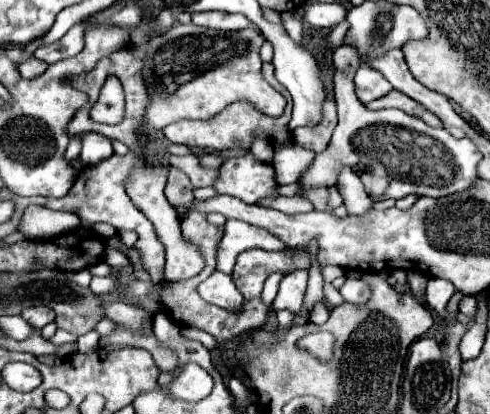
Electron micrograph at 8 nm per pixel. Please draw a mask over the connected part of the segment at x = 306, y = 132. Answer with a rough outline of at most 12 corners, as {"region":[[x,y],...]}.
{"region":[[323,103],[323,119],[292,137],[316,154],[325,150],[337,125],[335,103]]}

